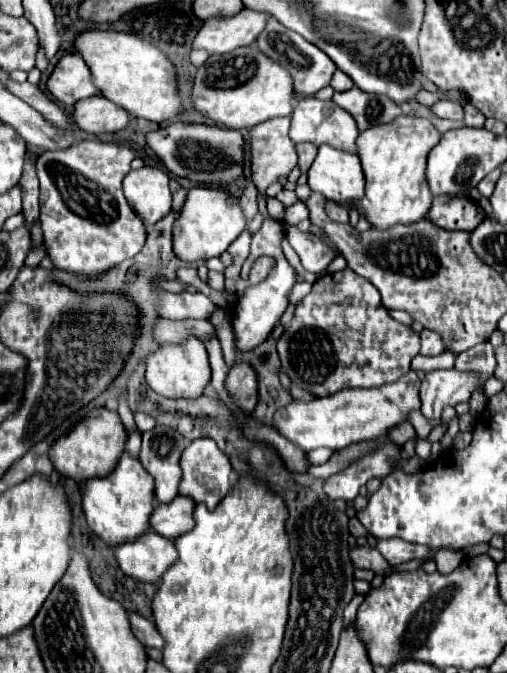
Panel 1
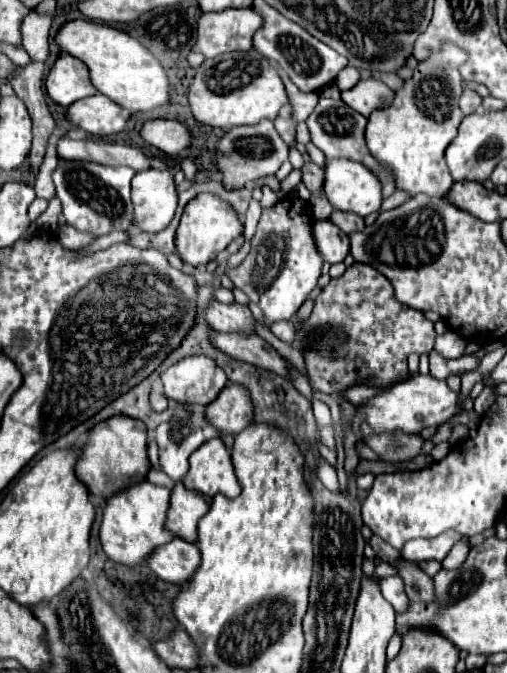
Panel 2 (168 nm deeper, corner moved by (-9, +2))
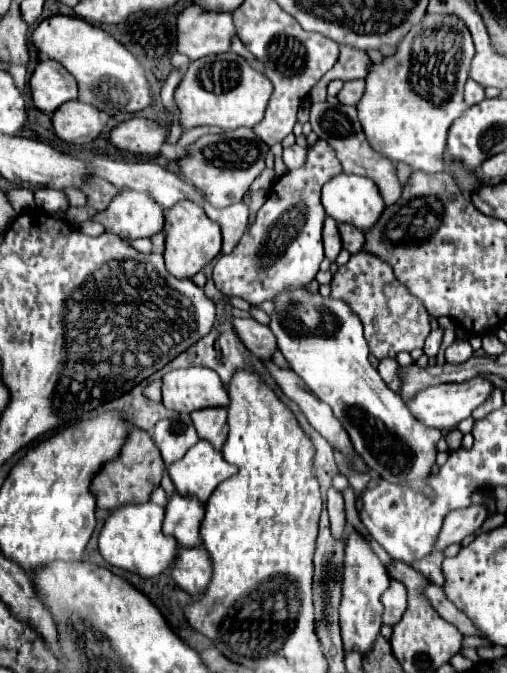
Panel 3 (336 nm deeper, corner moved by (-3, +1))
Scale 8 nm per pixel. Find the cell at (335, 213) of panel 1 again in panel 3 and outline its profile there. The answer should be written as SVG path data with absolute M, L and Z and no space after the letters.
M340 224L340 236L344 242L344 248L352 254L358 254L364 248L364 232L354 228L352 224Z

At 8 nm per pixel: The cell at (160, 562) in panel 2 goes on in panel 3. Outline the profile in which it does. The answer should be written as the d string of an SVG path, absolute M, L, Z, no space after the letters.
M202 546L180 548L180 556L172 566L172 578L192 598L198 598L212 580L212 558Z

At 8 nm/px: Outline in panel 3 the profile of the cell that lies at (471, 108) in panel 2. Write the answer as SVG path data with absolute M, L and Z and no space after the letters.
M470 78L470 80L466 82L466 92L464 92L464 100L466 100L466 104L468 104L468 106L478 104L478 102L484 100L484 98L486 98L486 96L484 96L484 86Z

